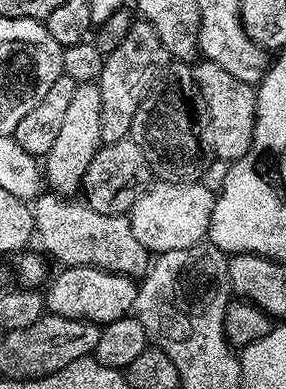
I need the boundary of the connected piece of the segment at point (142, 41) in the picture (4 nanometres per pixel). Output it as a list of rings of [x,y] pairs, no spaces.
[[[143,21],[133,22],[126,37],[122,37],[122,45],[118,45],[118,49],[104,57],[98,80],[102,93],[102,144],[116,143],[131,136],[138,105],[142,105],[152,86],[164,74],[169,62],[168,51],[153,27]]]

